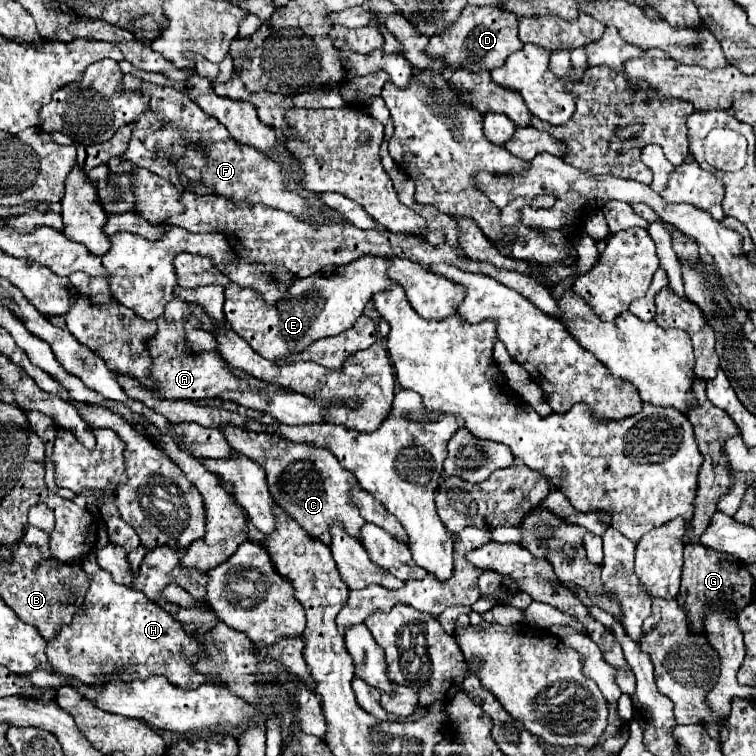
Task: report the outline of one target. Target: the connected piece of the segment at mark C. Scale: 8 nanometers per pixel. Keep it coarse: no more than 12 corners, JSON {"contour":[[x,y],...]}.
{"contour":[[220,428],[260,464],[272,500],[330,544],[366,524],[356,476],[326,448]]}

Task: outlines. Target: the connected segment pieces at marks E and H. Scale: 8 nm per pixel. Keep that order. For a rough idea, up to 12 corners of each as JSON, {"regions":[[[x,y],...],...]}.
{"regions":[[[362,256],[260,304],[226,288],[226,322],[266,360],[348,330],[388,260]],[[96,564],[80,616],[46,642],[36,692],[70,680],[164,674],[180,688],[218,682],[202,650],[144,592]]]}

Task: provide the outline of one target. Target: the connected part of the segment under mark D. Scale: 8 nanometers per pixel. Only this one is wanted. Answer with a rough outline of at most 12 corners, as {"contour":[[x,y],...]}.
{"contour":[[466,6],[424,50],[450,72],[494,70],[524,46],[518,18]]}

